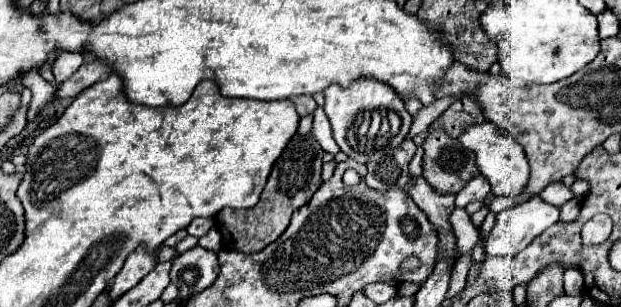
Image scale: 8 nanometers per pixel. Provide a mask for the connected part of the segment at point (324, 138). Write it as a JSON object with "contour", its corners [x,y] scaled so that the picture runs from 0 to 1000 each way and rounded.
{"contour":[[[512,349],[512,355],[509,355],[509,368],[506,368],[502,440],[506,440],[506,453],[515,466],[515,479],[519,479],[525,498],[541,505],[541,498],[548,492],[548,485],[544,485],[544,472],[541,472],[541,459],[535,453],[531,394],[528,394],[528,381],[525,381],[525,368],[522,368],[522,355],[519,355],[519,349]]]}

